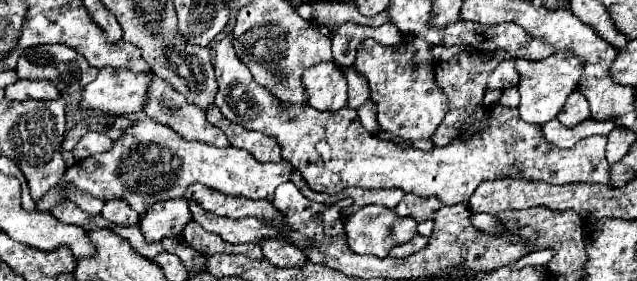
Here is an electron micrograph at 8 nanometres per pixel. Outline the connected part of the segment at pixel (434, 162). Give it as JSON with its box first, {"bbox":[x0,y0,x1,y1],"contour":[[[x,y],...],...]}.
{"bbox":[216,35,610,203],"contour":[[[226,35],[220,43],[216,43],[216,79],[218,79],[218,95],[216,105],[224,113],[226,119],[232,123],[238,123],[246,129],[260,131],[264,135],[270,135],[278,139],[282,147],[282,157],[290,161],[306,179],[310,189],[322,191],[322,193],[340,193],[346,187],[362,187],[362,189],[402,189],[404,193],[416,193],[416,195],[428,195],[438,197],[444,203],[468,203],[472,193],[482,181],[488,179],[504,179],[504,177],[516,177],[526,181],[546,181],[552,185],[568,185],[568,183],[610,183],[610,163],[606,161],[604,149],[606,149],[606,137],[604,135],[590,135],[586,139],[580,139],[576,147],[570,149],[558,149],[552,143],[548,143],[542,137],[542,127],[534,123],[526,123],[520,119],[518,109],[502,107],[502,105],[490,105],[482,119],[474,121],[474,125],[460,137],[456,137],[452,143],[444,147],[434,147],[430,151],[420,151],[414,147],[398,147],[392,141],[382,141],[372,137],[362,125],[354,109],[344,107],[340,111],[322,113],[306,105],[284,105],[280,103],[268,89],[258,85],[248,71],[244,63],[236,57],[232,51],[232,35]]]}

